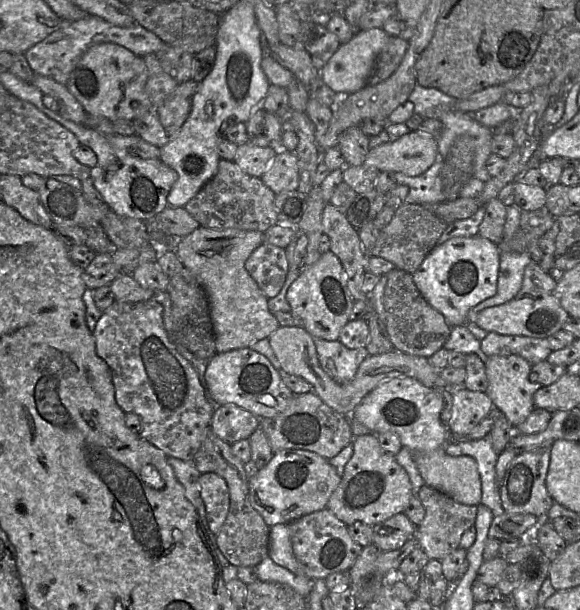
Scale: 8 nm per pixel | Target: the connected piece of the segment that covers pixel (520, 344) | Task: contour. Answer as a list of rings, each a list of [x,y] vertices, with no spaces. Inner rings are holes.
[[[489,332],[481,341],[481,349],[487,356],[517,355],[531,365],[546,360],[552,352],[547,338],[501,335],[494,332]]]

